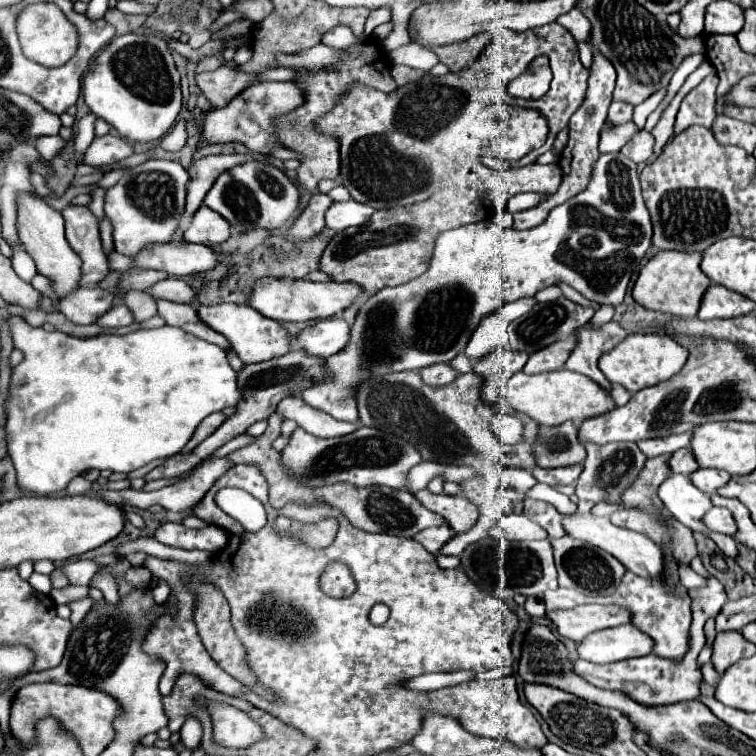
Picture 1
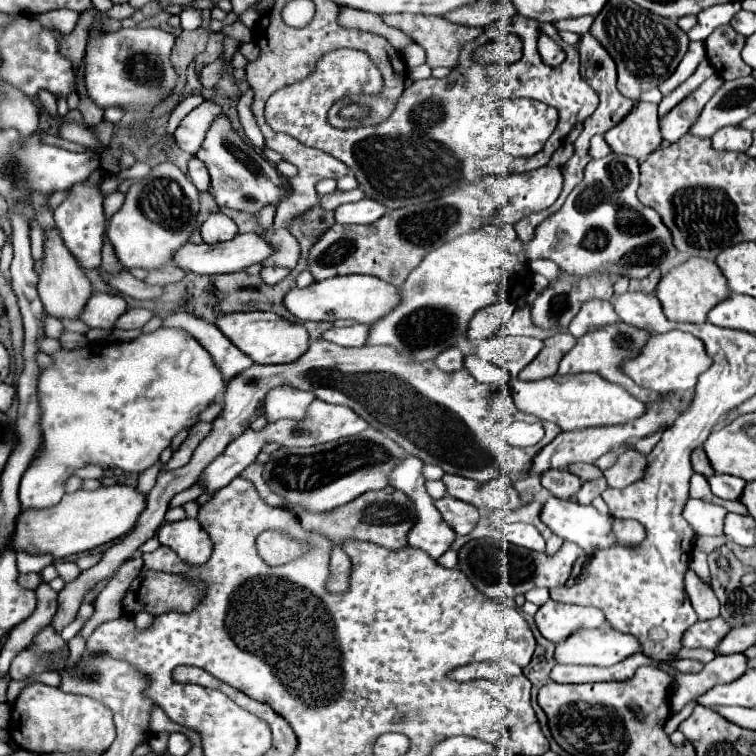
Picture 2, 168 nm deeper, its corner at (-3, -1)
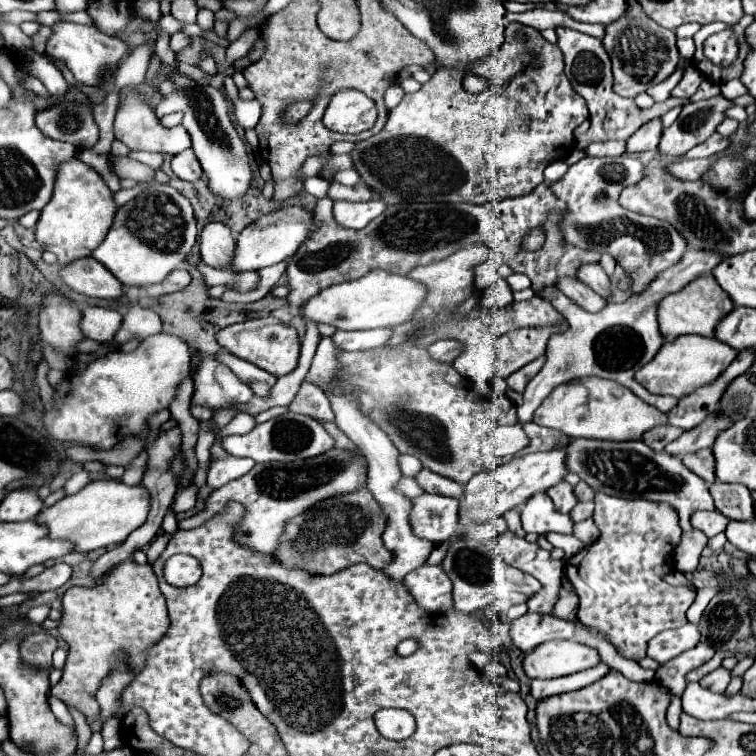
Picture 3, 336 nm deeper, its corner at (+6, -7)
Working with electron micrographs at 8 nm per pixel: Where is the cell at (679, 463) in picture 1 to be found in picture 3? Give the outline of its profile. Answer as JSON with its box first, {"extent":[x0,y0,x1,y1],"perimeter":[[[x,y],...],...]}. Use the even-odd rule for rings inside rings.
{"extent":[681,449,715,483],"perimeter":[[[701,449],[693,455],[685,455],[681,457],[681,461],[685,463],[685,467],[689,467],[695,475],[701,475],[701,479],[705,479],[707,483],[713,483],[715,477],[715,457],[713,457],[713,449]]]}

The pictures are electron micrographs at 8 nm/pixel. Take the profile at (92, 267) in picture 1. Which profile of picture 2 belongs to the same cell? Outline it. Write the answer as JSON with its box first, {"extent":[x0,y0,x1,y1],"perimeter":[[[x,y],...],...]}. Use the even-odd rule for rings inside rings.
{"extent":[54,183,104,269],"perimeter":[[[78,183],[72,187],[68,199],[54,209],[56,227],[62,231],[62,239],[70,253],[80,261],[84,269],[98,269],[100,267],[100,251],[102,251],[102,237],[104,237],[104,211],[102,211],[102,195],[98,187],[88,187]]]}

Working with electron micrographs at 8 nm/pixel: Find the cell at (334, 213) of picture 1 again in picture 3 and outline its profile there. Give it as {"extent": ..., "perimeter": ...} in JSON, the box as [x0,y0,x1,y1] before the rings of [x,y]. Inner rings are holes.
{"extent":[333,199,387,229],"perimeter":[[[381,199],[359,201],[359,203],[335,201],[333,203],[333,215],[335,215],[337,223],[341,223],[343,227],[363,229],[369,221],[373,221],[375,217],[379,217],[385,211],[385,207],[387,205]]]}

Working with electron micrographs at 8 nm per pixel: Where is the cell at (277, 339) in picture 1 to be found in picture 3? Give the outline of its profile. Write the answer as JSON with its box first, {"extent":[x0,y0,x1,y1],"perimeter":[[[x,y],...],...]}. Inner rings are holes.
{"extent":[217,319,299,377],"perimeter":[[[257,319],[257,321],[229,325],[217,333],[217,341],[229,353],[233,353],[245,361],[251,361],[253,365],[257,365],[259,369],[265,369],[267,373],[271,373],[275,377],[287,375],[297,367],[299,337],[297,337],[297,331],[293,327],[283,325],[283,323],[269,323],[269,321],[265,323],[265,321]]]}

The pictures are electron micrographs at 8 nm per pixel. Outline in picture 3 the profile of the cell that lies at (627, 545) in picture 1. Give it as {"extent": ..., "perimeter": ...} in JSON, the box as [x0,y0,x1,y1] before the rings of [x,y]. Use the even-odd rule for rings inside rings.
{"extent":[521,493,571,533],"perimeter":[[[535,493],[529,497],[521,509],[521,523],[527,533],[571,533],[571,519],[569,515],[561,515],[555,511],[553,501],[545,493]]]}

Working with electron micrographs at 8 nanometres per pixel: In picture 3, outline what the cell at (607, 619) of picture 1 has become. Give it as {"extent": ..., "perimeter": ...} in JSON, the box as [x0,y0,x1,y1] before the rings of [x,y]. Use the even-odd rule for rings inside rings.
{"extent":[509,613,575,653],"perimeter":[[[525,613],[519,619],[509,623],[509,637],[515,647],[523,653],[533,651],[537,643],[545,643],[549,639],[571,639],[575,627],[559,617],[543,615],[543,613]]]}

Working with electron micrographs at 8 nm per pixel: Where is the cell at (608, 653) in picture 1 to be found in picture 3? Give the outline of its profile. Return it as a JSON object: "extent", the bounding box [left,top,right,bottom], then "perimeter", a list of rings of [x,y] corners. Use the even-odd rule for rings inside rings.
{"extent":[523,641,599,679],"perimeter":[[[549,641],[523,657],[523,671],[529,679],[565,677],[599,663],[599,653],[575,641]]]}

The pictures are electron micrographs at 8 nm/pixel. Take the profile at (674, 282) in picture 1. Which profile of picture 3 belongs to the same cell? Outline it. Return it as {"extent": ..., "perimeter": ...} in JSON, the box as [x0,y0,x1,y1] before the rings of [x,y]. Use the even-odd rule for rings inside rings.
{"extent":[659,275,733,341],"perimeter":[[[703,275],[701,279],[695,279],[693,283],[689,283],[687,287],[683,287],[677,295],[667,295],[661,301],[661,311],[659,311],[659,319],[661,319],[661,333],[665,337],[665,341],[673,341],[679,335],[687,335],[687,333],[695,333],[695,335],[703,335],[703,337],[715,337],[715,327],[717,323],[729,315],[733,311],[733,301],[731,297],[721,289],[721,285],[715,281],[715,277]]]}

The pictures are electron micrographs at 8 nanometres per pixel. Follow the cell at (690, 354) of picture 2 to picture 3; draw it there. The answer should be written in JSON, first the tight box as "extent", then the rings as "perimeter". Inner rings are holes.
{"extent":[637,335,737,399],"perimeter":[[[681,335],[681,339],[675,339],[673,343],[663,343],[661,351],[653,357],[653,361],[637,371],[637,381],[657,395],[673,395],[681,399],[685,395],[691,395],[697,387],[713,383],[733,363],[737,355],[737,349],[715,337]]]}

